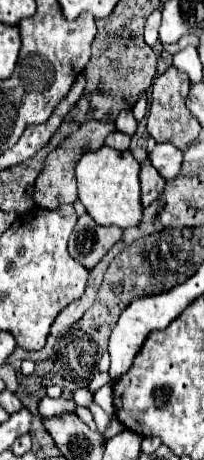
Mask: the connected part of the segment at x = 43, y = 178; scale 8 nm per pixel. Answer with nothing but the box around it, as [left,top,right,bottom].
[35,123,115,209]

